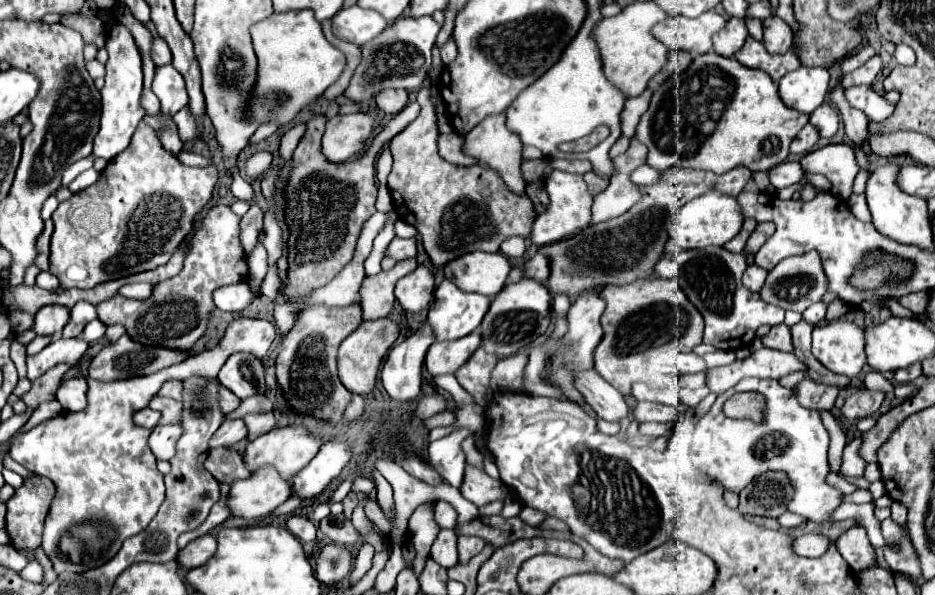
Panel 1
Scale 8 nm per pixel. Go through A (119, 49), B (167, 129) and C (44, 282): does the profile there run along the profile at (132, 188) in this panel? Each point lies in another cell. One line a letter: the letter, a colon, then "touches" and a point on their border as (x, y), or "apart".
A: touches (128, 144)
B: touches (166, 148)
C: touches (57, 278)

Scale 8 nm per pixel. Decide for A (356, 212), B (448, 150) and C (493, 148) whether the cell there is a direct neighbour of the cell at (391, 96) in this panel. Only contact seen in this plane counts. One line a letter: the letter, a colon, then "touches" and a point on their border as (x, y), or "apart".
A: touches (404, 106)
B: apart
C: apart

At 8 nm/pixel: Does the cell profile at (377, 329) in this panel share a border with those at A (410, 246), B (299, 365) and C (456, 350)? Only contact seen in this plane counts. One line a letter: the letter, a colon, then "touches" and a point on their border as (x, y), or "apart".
A: apart
B: touches (337, 360)
C: apart

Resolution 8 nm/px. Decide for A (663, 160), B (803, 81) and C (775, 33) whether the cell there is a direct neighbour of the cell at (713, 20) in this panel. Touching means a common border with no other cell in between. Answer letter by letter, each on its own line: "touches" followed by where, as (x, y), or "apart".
A: touches (702, 54)
B: apart
C: apart

